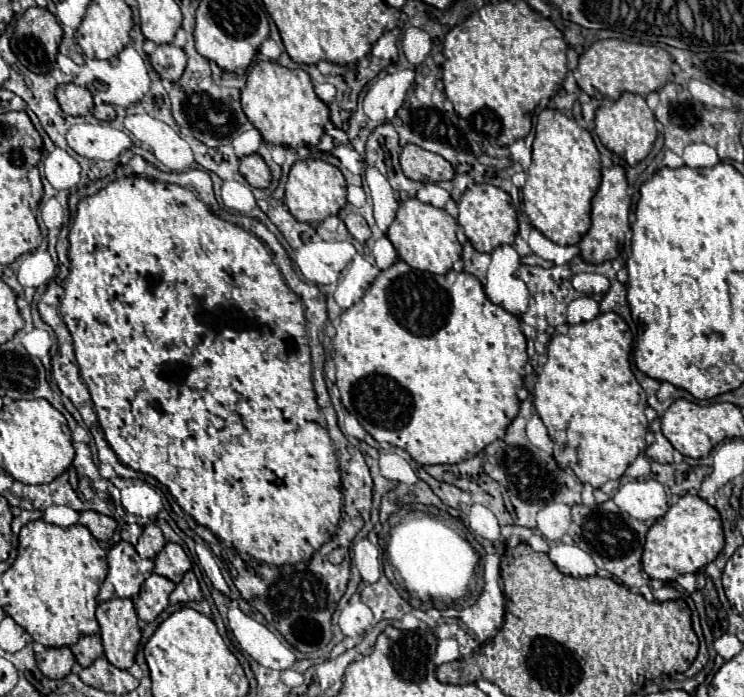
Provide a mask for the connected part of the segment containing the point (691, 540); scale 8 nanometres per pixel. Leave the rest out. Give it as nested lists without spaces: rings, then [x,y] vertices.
[[[684,494],[648,530],[642,566],[650,578],[674,580],[678,574],[698,572],[700,568],[704,568],[722,552],[722,548],[724,548],[724,532],[718,510],[708,502],[704,502],[700,496]]]

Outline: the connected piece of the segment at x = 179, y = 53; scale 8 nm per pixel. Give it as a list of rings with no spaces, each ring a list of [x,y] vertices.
[[[160,44],[150,54],[150,64],[160,74],[160,78],[166,78],[170,82],[178,82],[184,68],[186,68],[186,54],[178,46]]]

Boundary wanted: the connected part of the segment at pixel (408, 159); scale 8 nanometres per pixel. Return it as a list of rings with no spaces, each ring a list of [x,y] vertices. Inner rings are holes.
[[[406,144],[400,152],[402,172],[418,182],[438,182],[452,180],[454,168],[440,154],[428,152],[416,144]]]

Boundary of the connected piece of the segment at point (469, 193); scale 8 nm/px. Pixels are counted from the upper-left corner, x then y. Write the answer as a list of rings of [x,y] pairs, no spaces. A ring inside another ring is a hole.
[[[474,184],[462,194],[458,202],[458,222],[478,252],[492,252],[496,246],[514,244],[518,234],[516,210],[510,202],[510,196],[492,184]]]

